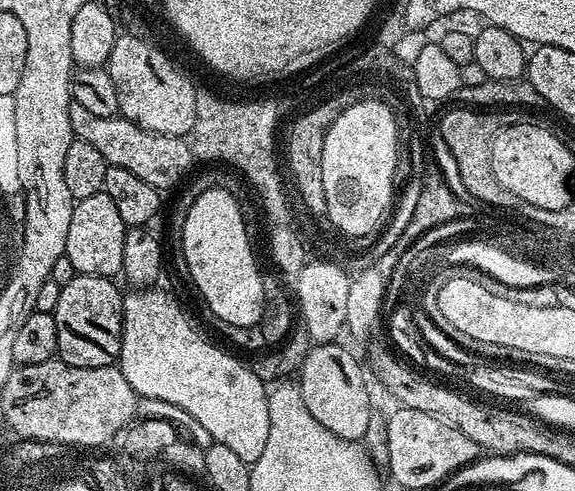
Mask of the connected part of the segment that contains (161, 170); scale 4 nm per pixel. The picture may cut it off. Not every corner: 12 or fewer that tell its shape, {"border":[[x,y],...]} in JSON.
{"border":[[68,109],[74,138],[160,193],[195,166],[183,136]]}

